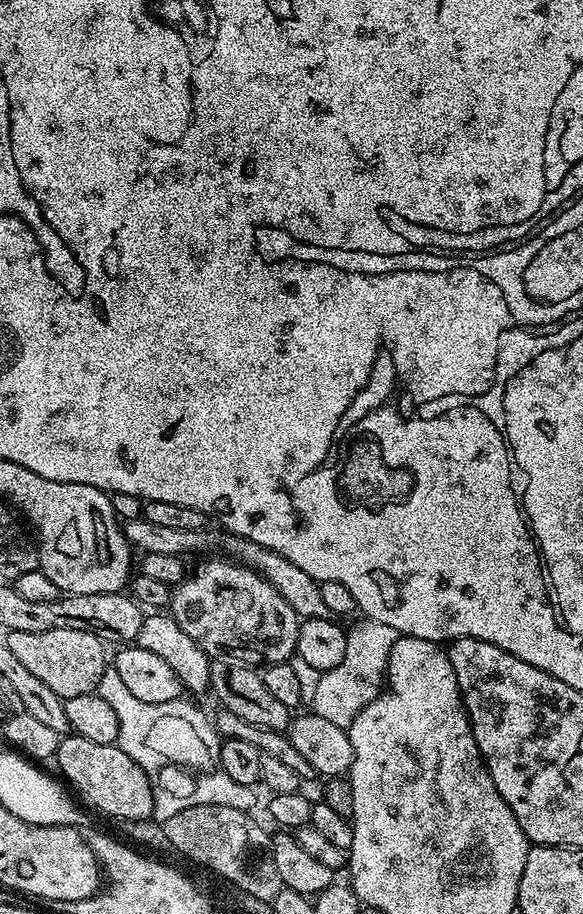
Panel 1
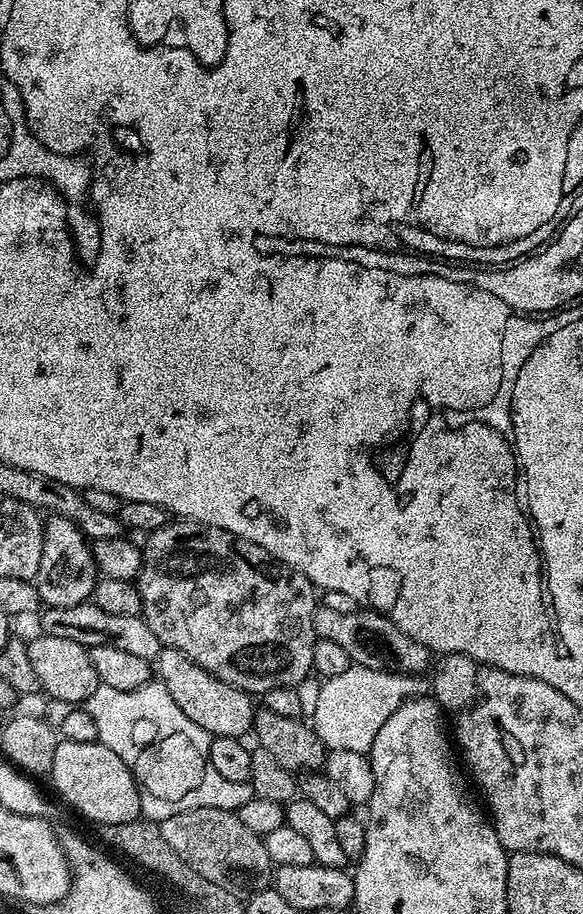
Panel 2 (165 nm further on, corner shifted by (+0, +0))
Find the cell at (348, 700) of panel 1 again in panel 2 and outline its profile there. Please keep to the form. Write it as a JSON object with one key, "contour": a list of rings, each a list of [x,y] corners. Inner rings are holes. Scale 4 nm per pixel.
{"contour":[[[353,664],[343,674],[334,674],[323,681],[316,692],[316,709],[310,723],[316,729],[325,749],[352,750],[371,753],[372,743],[382,730],[386,718],[398,710],[413,695],[407,675],[387,670],[374,670],[361,664]]]}

